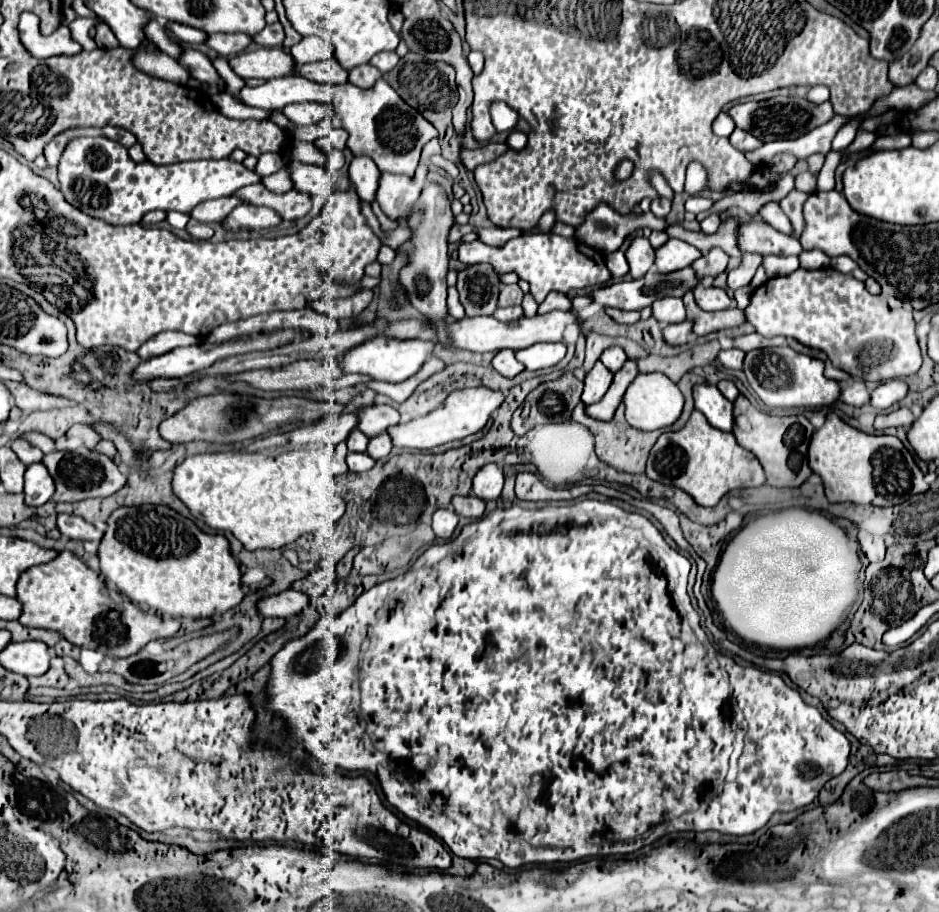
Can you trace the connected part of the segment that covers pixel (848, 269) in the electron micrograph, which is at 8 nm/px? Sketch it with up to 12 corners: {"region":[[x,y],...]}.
{"region":[[837,256],[831,266],[865,282],[867,274],[849,256]]}

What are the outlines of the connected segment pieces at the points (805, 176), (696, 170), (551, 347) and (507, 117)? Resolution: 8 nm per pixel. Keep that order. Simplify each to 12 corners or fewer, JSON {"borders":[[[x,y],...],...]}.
{"borders":[[[797,175],[795,187],[807,194],[817,189],[817,175]],[[699,162],[687,166],[685,192],[697,194],[705,188],[707,174]],[[537,342],[515,352],[527,370],[555,366],[563,342]],[[505,102],[489,106],[491,122],[499,132],[511,130],[519,120]]]}

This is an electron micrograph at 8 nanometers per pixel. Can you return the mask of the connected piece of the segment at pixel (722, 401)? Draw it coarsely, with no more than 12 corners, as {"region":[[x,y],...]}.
{"region":[[711,384],[693,386],[695,408],[731,432],[733,404]]}

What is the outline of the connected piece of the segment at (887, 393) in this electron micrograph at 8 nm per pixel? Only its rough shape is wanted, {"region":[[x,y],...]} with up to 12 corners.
{"region":[[887,380],[871,392],[871,406],[885,410],[903,400],[907,384]]}

